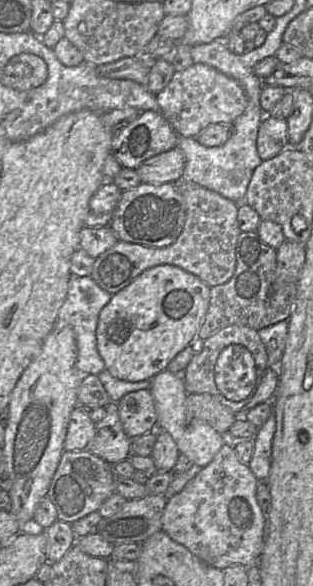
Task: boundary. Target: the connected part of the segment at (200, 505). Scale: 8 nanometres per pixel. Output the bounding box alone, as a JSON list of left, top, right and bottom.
[162,441,265,570]

